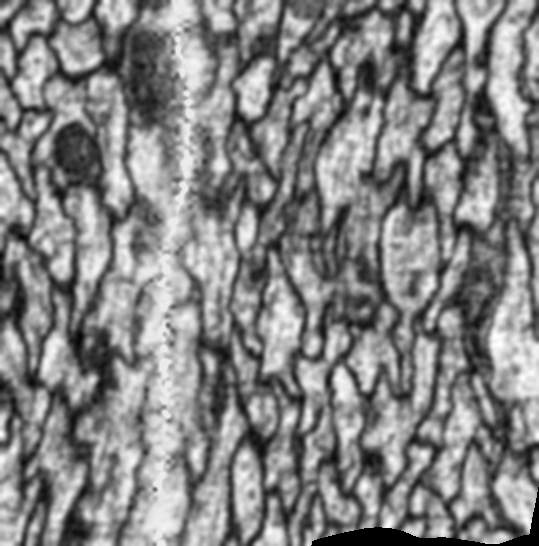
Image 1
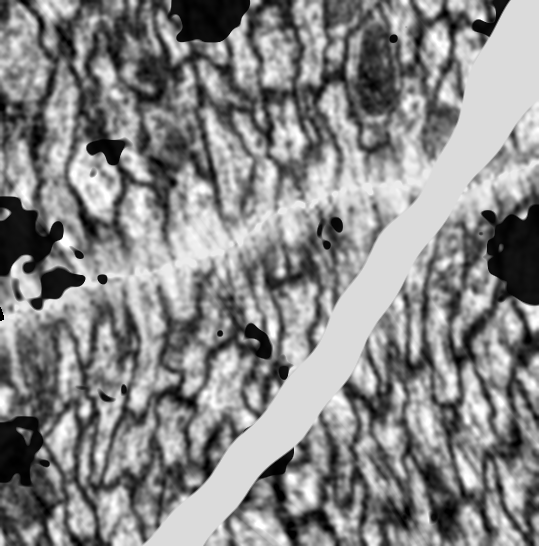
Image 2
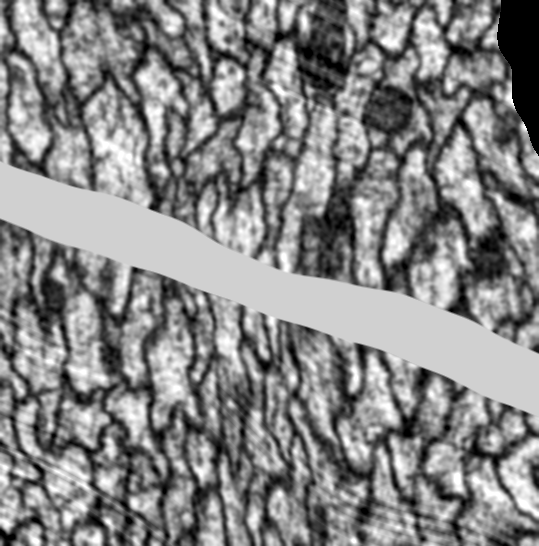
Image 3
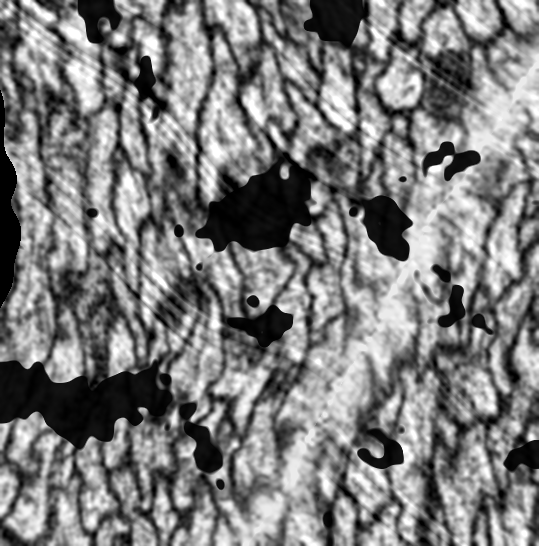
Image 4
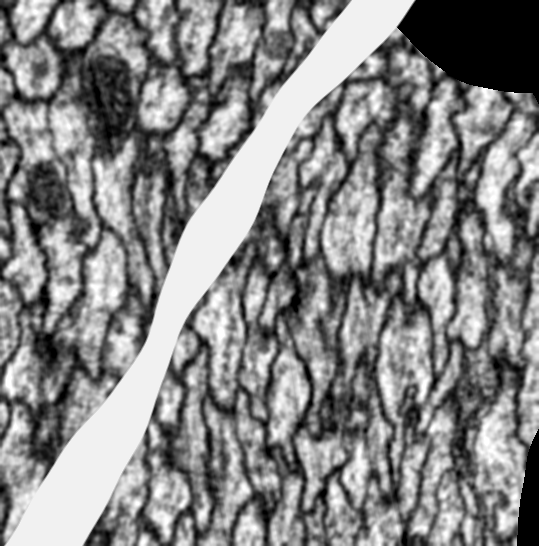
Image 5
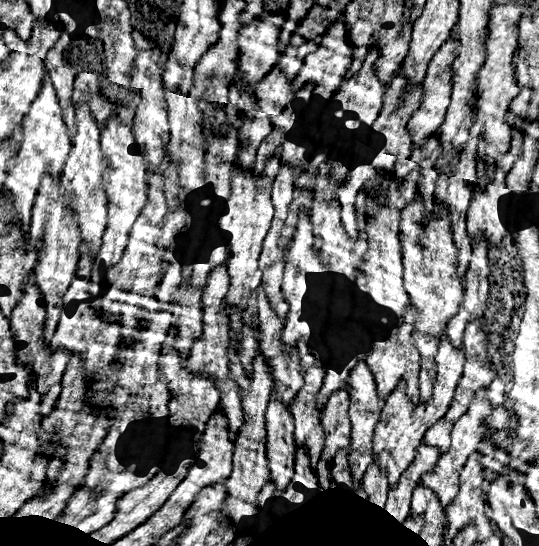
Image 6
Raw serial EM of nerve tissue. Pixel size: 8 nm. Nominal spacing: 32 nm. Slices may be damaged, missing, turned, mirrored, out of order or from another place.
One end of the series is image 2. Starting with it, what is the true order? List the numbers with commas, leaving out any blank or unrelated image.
2, 3, 6, 1, 5, 4

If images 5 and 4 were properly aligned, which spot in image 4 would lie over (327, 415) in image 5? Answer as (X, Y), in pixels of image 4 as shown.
(245, 347)

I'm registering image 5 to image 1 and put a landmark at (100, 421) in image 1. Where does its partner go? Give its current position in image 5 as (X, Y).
(58, 438)

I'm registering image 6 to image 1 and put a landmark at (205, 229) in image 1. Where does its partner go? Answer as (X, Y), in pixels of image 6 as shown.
(242, 188)

